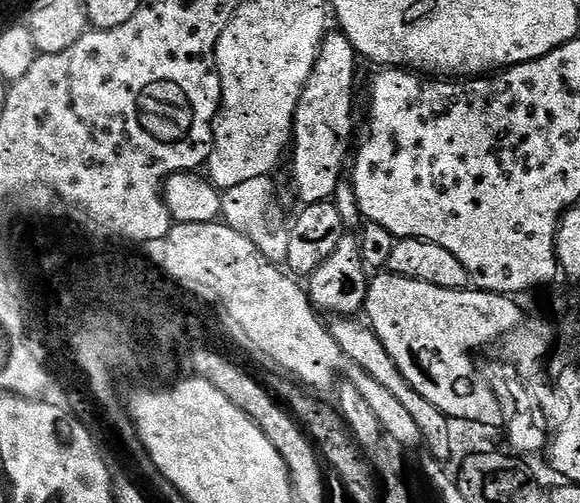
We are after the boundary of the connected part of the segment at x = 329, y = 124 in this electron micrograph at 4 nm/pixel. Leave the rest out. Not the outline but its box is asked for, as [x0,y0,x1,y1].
[291,30,356,205]

